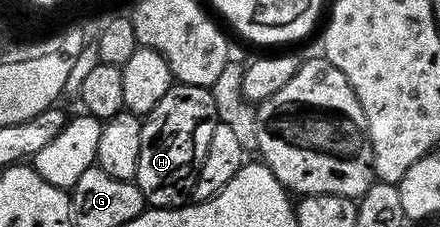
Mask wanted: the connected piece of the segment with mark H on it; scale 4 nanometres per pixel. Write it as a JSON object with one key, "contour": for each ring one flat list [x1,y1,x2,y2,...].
{"contour":[[174,83,169,86,167,95,163,95,163,99,155,103,153,110,144,114,141,122,143,140,139,146,139,171,135,183,139,191,143,191,146,206,154,209,176,209,186,204,187,198,192,194,199,167,203,167,203,155,207,155,211,135,215,132,219,120,213,92,212,88,203,85]]}

